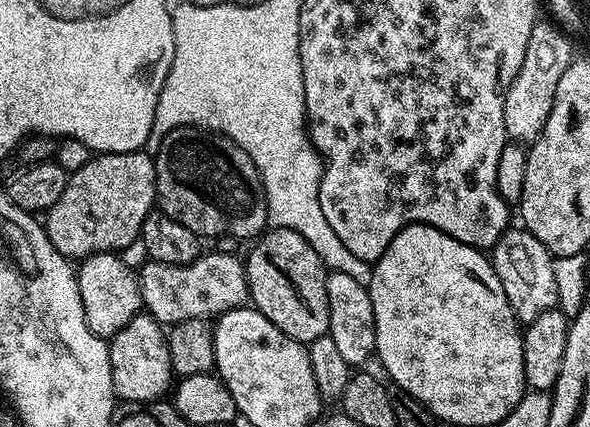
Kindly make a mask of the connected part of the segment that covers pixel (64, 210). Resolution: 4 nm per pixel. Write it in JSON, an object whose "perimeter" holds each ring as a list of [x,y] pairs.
{"perimeter":[[[144,149],[126,154],[97,154],[69,175],[63,196],[44,215],[43,225],[51,244],[67,259],[121,252],[124,246],[140,239],[143,220],[154,213],[156,200],[155,164]]]}

